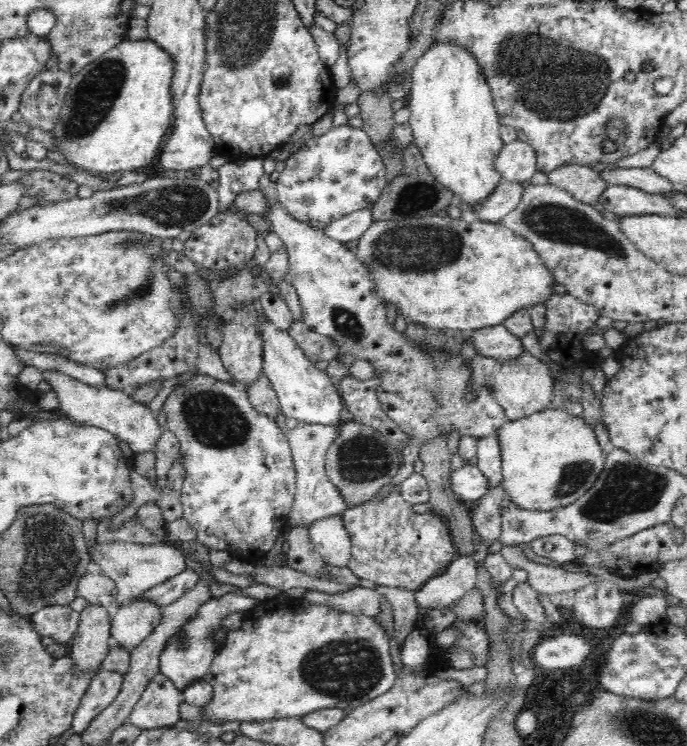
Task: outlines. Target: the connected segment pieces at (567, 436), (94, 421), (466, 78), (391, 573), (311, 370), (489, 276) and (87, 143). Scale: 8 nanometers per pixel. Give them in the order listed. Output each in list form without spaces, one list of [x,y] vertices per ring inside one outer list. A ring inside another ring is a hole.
[[[550,409],[516,420],[507,420],[497,430],[502,453],[502,484],[514,505],[526,510],[554,510],[568,506],[584,496],[603,471],[606,453],[600,448],[594,428],[582,416],[573,416],[564,409]]]
[[[60,370],[43,372],[44,380],[52,386],[59,399],[59,407],[72,422],[83,423],[86,426],[109,430],[120,441],[126,442],[135,454],[152,452],[156,448],[156,440],[163,430],[158,425],[157,416],[148,405],[140,404],[119,390],[112,390],[108,386],[92,386],[70,378]]]
[[[432,45],[414,65],[411,77],[410,92],[405,100],[411,112],[409,123],[413,141],[422,153],[429,172],[455,195],[462,213],[466,210],[476,212],[476,209],[489,200],[490,194],[496,192],[498,183],[502,182],[503,177],[498,173],[496,160],[498,153],[504,148],[500,119],[480,65],[476,64],[474,57],[466,49],[458,48],[458,45]]]
[[[400,485],[396,486],[384,500],[378,500],[378,498],[367,499],[366,502],[356,505],[354,508],[348,507],[341,514],[342,522],[346,530],[349,532],[349,535],[352,539],[352,558],[349,560],[348,567],[350,570],[358,577],[365,578],[368,580],[373,580],[376,582],[377,586],[388,586],[388,587],[398,587],[399,589],[413,590],[417,591],[419,588],[422,588],[430,578],[434,578],[436,575],[445,569],[448,564],[450,564],[457,556],[457,547],[454,544],[452,535],[450,534],[448,525],[446,521],[436,514],[435,512],[426,512],[426,513],[416,513],[412,510],[412,504],[410,504],[401,493]]]
[[[262,315],[261,318],[264,318],[264,321],[261,322],[261,333],[265,339],[263,346],[263,373],[269,376],[271,385],[278,395],[278,404],[281,407],[282,414],[285,417],[298,420],[300,424],[323,424],[340,427],[342,424],[340,412],[346,406],[338,387],[332,384],[332,379],[326,374],[326,371],[318,370],[318,368],[314,367],[314,363],[306,358],[302,349],[298,348],[298,345],[290,340],[288,333],[274,327],[265,318],[265,315]]]
[[[440,214],[429,215],[424,219],[405,218],[404,220],[381,220],[372,223],[372,226],[358,239],[357,257],[366,264],[370,270],[372,279],[376,281],[377,288],[385,299],[385,303],[394,304],[396,308],[400,308],[400,312],[404,316],[404,312],[410,312],[410,321],[416,318],[418,324],[426,324],[430,328],[451,330],[460,329],[468,332],[478,330],[484,327],[493,327],[503,322],[518,312],[526,311],[530,306],[536,304],[546,304],[549,298],[554,296],[554,272],[546,267],[545,262],[541,259],[541,255],[537,250],[534,250],[534,245],[520,234],[516,234],[513,230],[506,228],[501,222],[491,223],[486,221],[474,221],[468,223],[463,218],[456,219],[449,216],[441,217]]]
[[[126,39],[94,62],[86,64],[72,76],[66,100],[56,116],[54,129],[50,132],[55,139],[56,152],[62,153],[76,169],[88,170],[94,174],[138,172],[138,170],[140,173],[147,172],[155,156],[158,156],[160,144],[174,120],[172,117],[174,107],[170,104],[172,76],[174,61],[171,60],[170,54],[158,48],[150,39],[135,41]]]

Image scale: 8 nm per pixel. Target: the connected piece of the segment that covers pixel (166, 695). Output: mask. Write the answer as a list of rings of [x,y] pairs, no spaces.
[[[161,673],[156,674],[150,680],[148,687],[144,690],[142,697],[136,703],[136,706],[130,710],[127,722],[137,726],[139,729],[150,730],[164,727],[172,727],[180,720],[179,708],[180,703],[184,700],[183,692]]]

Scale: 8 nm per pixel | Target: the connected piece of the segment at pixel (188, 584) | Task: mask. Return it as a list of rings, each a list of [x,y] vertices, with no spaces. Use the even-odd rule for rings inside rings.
[[[184,569],[184,572],[168,578],[166,582],[162,582],[162,584],[143,592],[139,598],[149,598],[162,607],[166,606],[166,604],[172,604],[180,596],[184,596],[188,590],[192,590],[198,584],[198,578],[196,572]]]

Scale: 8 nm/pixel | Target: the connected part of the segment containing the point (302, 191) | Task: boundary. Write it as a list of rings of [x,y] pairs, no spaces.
[[[347,124],[332,127],[324,135],[313,136],[299,151],[287,158],[285,163],[286,168],[277,174],[279,178],[275,182],[279,205],[290,217],[294,217],[294,220],[306,225],[310,225],[312,220],[316,220],[319,226],[327,225],[352,212],[374,206],[389,184],[381,154],[368,134],[363,128],[353,128]]]

